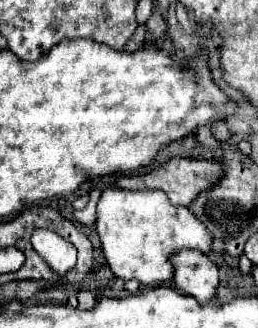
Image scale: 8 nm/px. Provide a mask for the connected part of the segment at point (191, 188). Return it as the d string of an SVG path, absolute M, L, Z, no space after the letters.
M171 159L167 165L161 165L159 169L153 169L147 175L137 175L137 177L121 177L119 179L119 187L121 189L161 189L167 193L171 205L185 205L189 207L193 197L197 197L197 193L203 193L205 189L213 189L213 185L217 185L217 181L223 177L225 167L215 161L215 159L207 159L207 161L197 161L197 159Z

